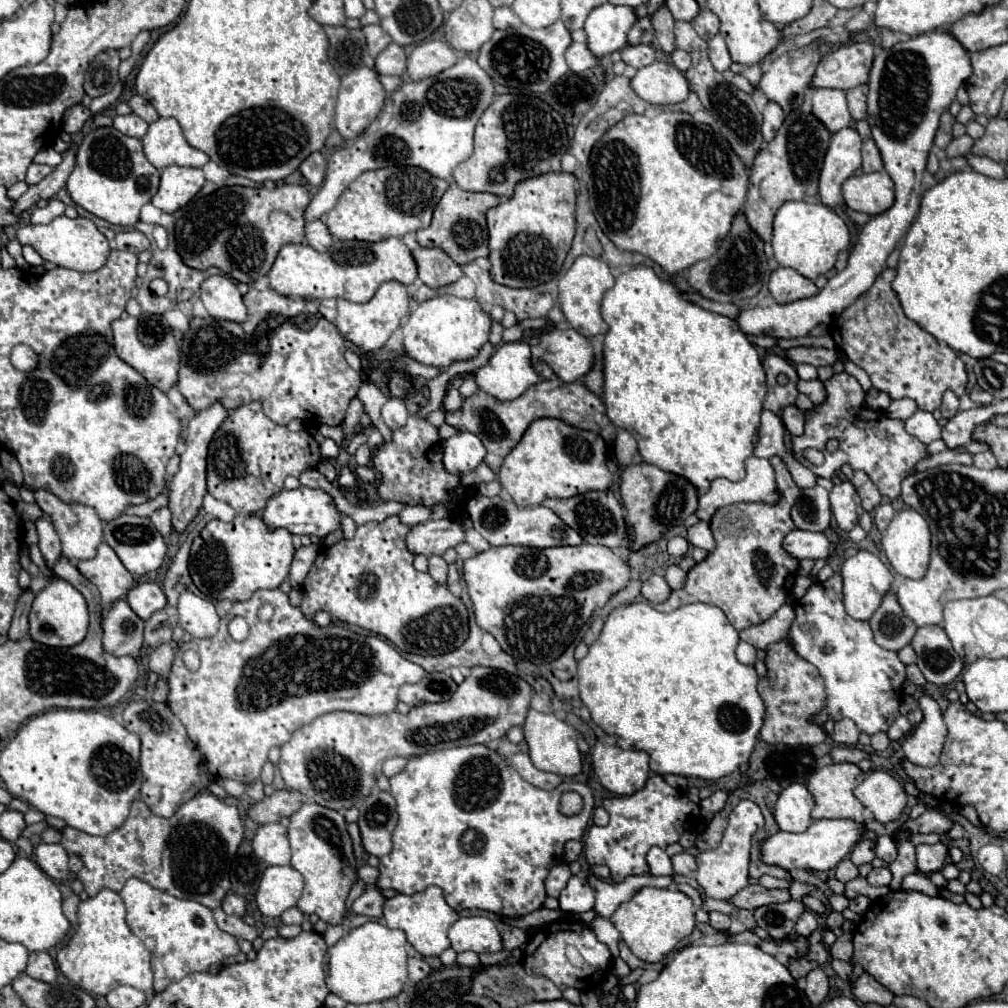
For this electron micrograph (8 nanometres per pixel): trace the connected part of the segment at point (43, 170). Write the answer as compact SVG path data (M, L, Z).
M33 163L29 169L27 169L27 183L29 185L37 185L43 177L47 177L53 169L49 165L39 165L39 163Z

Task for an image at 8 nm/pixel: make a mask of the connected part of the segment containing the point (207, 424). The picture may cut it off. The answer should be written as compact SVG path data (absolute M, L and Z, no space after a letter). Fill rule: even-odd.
M215 401L215 405L195 413L195 417L189 421L189 427L187 427L187 439L185 439L185 453L181 455L181 465L179 465L179 471L177 475L171 479L171 485L169 485L169 509L173 513L173 527L175 531L183 531L191 519L195 517L195 513L201 509L201 501L203 501L203 495L207 493L207 485L205 485L205 469L207 469L207 447L209 447L209 441L213 439L213 433L219 429L219 425L227 419L229 415L229 409L225 409L219 401Z

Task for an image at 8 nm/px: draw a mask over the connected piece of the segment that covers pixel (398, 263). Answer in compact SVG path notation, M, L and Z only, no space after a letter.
M397 239L377 243L365 241L335 241L329 251L317 253L309 245L285 245L269 271L271 289L281 295L297 295L303 299L347 299L353 303L367 303L381 283L399 281L411 285L417 279L415 259L409 247Z

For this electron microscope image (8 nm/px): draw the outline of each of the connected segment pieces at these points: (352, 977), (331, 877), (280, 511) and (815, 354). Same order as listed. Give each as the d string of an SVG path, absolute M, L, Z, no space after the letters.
M369 921L349 935L341 937L337 945L329 947L325 956L325 982L331 993L347 1003L375 1003L393 999L401 993L407 981L407 939L403 931L389 929L377 921Z
M303 803L303 807L291 815L289 823L291 841L291 867L305 877L305 889L297 903L301 913L315 913L321 921L329 925L341 925L345 921L345 901L357 875L357 859L353 855L351 837L347 833L347 823L339 811L321 807L317 803Z
M299 487L295 491L283 489L275 497L271 497L271 501L267 501L261 519L269 529L283 527L293 535L315 535L319 539L341 527L341 515L331 497L321 489L309 489L309 487Z
M793 347L787 351L787 357L797 365L797 363L809 363L813 367L823 367L823 365L835 365L839 359L837 351L829 351L823 347Z

